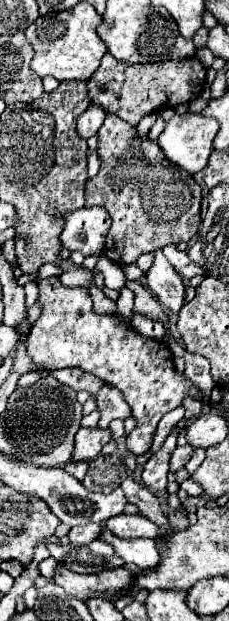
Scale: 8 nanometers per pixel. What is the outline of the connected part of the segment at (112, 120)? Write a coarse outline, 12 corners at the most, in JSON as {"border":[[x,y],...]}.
{"border":[[108,114],[86,206],[112,218],[104,256],[188,242],[202,188]]}

